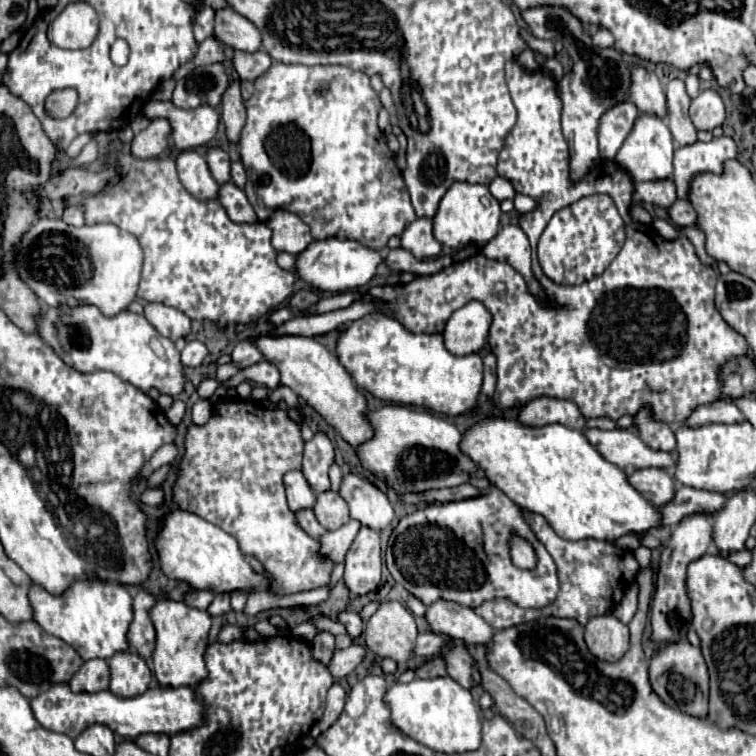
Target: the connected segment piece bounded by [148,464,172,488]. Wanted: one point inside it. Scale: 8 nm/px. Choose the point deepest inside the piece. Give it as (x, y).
(157, 477)

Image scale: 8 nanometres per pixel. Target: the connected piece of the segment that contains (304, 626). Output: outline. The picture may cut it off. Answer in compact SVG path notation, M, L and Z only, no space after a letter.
M305 622L292 628L292 635L306 641L312 641L317 635L318 629L311 623Z

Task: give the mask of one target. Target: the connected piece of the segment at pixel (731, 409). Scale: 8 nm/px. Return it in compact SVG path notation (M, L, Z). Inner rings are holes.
M719 399L715 403L699 407L699 411L695 411L691 419L687 419L687 425L695 427L699 423L741 423L741 421L745 421L745 417L737 409L737 405Z

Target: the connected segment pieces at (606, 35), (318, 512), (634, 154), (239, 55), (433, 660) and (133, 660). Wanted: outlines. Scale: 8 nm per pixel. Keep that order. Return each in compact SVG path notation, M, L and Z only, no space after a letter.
M599 29L593 33L593 43L597 47L613 47L613 35L607 31L607 29Z
M335 491L319 493L317 501L313 505L313 513L325 529L339 529L341 525L345 525L349 521L347 503L343 503L341 495Z
M641 113L635 119L633 129L629 131L627 139L623 141L621 149L615 155L615 163L619 167L623 167L623 171L627 171L631 175L633 181L651 181L651 179L665 179L667 175L671 175L671 155L673 155L673 137L669 127L665 125L665 119L657 117L657 115L647 115Z
M259 49L255 53L235 51L233 65L235 65L235 71L239 73L239 79L255 81L263 71L267 71L267 67L271 67L271 57L263 49Z
M429 657L423 661L421 667L415 669L415 675L421 679L433 679L433 677L443 677L445 675L445 663L441 657Z
M133 649L119 651L107 659L111 669L111 685L109 689L115 695L139 695L139 691L147 691L151 671L143 657L139 657Z

